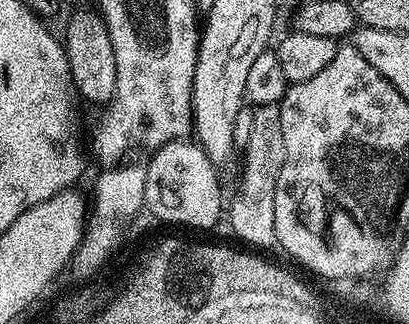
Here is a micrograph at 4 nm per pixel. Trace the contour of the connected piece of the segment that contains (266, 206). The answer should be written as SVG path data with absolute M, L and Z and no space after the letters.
M279 105L255 107L250 140L242 147L242 154L244 180L240 184L240 192L236 199L233 202L231 199L227 207L226 222L228 218L233 232L245 242L245 247L264 252L267 246L277 245L274 232L274 188L278 184L278 172L282 172L282 164L286 164L286 143L282 137Z

